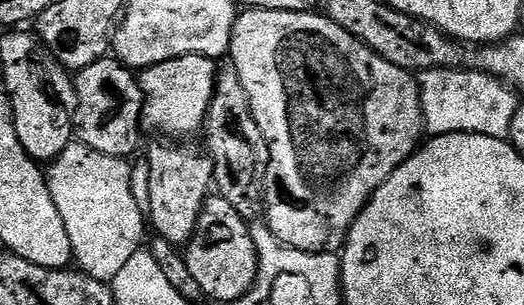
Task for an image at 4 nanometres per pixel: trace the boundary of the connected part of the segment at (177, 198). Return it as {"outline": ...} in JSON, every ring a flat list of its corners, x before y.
{"outline":[[162,137,159,143,150,147,150,152,144,155,144,162,150,166,148,177,148,223,154,229,159,239,167,239,175,245,189,244,190,238,198,228,198,222,202,216,202,206,212,195,212,184,214,181,214,163,205,150,197,151,189,147,189,142,175,141,170,137]]}

